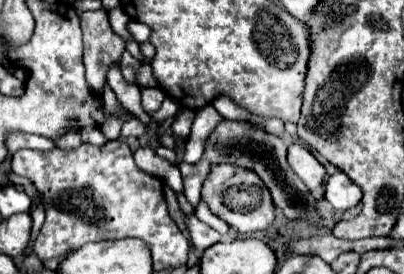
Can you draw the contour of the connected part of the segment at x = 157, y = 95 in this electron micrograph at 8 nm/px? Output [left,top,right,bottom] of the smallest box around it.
[141,88,165,112]

